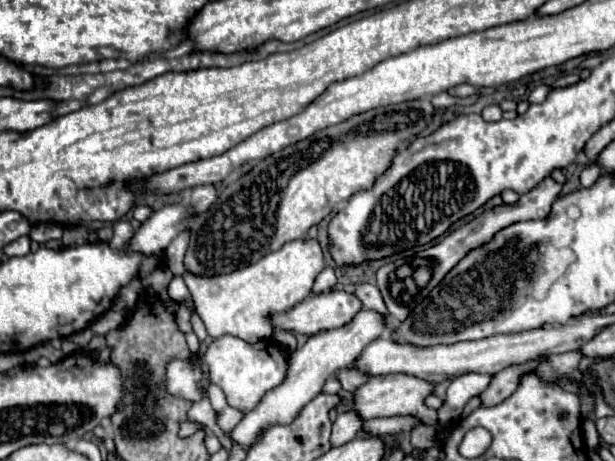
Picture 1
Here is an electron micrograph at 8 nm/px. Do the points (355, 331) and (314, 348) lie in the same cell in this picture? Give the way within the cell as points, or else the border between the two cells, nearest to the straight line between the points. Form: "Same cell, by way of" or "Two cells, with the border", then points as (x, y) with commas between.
Same cell, by way of (317, 345)

